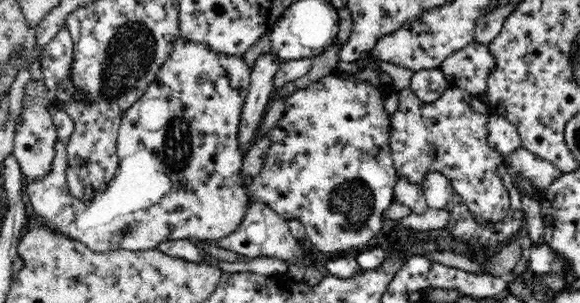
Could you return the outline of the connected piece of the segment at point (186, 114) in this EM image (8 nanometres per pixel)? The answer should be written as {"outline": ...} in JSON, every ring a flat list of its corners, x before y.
{"outline":[[186,37,176,39,168,61,158,71,156,81,148,85,142,99,138,99,138,103,134,103,122,117,118,131,120,165,116,177,100,187,90,203,76,199,66,183,68,147,64,143,56,143,50,173,26,185,36,217,42,217,46,227,58,229,68,239,86,245,92,253,114,253,120,249,146,253,148,249,158,249,158,245,168,241,218,243,226,239,226,235,234,235,246,219,246,211,250,207,246,197,248,179,240,173,244,165,244,151,238,143,242,109,252,81,250,73,252,69,242,57,216,53,208,45]]}

